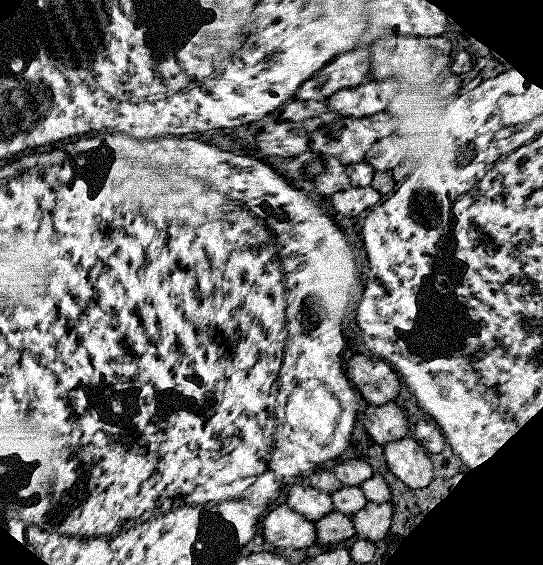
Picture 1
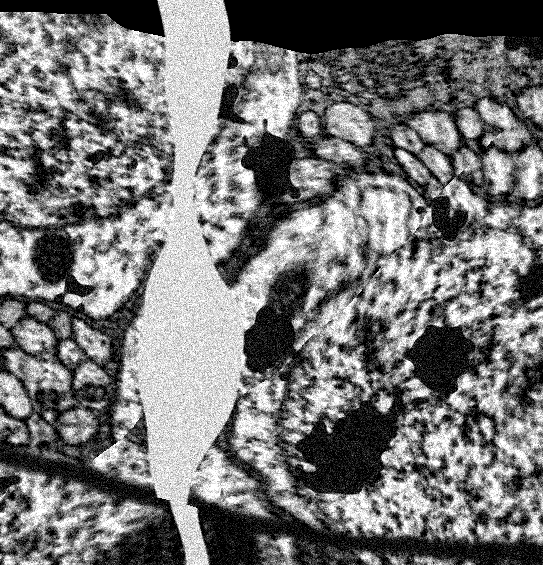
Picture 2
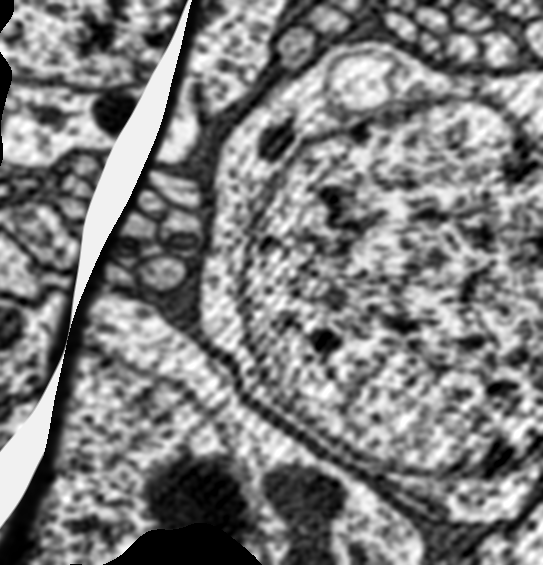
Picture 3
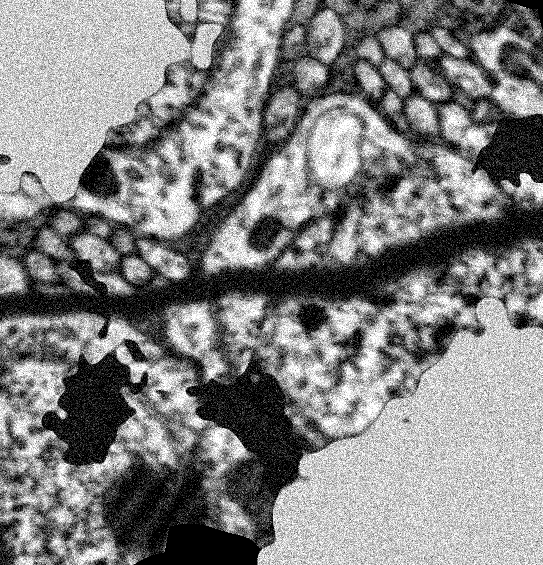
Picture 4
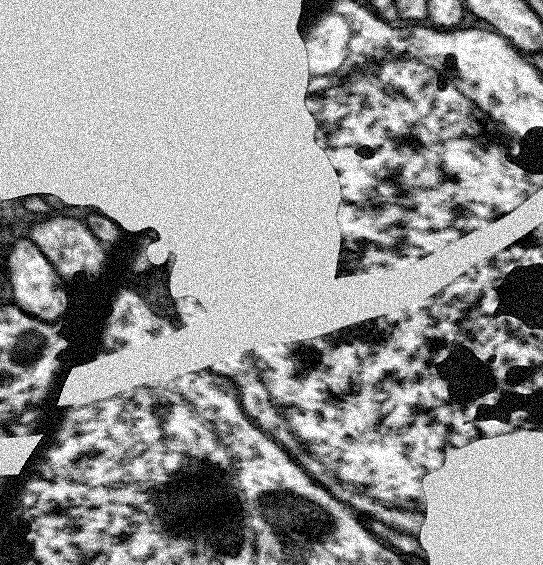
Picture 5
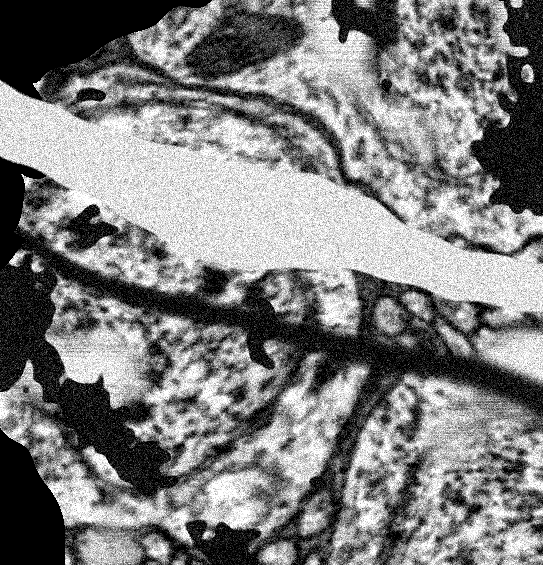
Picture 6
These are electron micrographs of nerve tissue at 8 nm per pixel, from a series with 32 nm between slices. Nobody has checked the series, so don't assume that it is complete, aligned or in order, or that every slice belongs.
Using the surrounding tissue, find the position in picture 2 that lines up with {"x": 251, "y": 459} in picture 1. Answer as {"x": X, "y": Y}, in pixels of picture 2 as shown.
{"x": 477, "y": 241}

